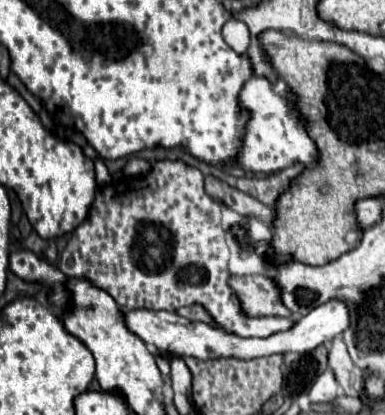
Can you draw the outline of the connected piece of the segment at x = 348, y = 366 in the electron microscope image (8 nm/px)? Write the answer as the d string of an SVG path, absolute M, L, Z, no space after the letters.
M342 338L332 340L330 354L328 354L328 364L332 366L332 370L336 374L336 380L344 388L344 394L348 394L348 396L360 396L362 394L364 372L348 356L348 350L346 350L346 344L342 342Z

